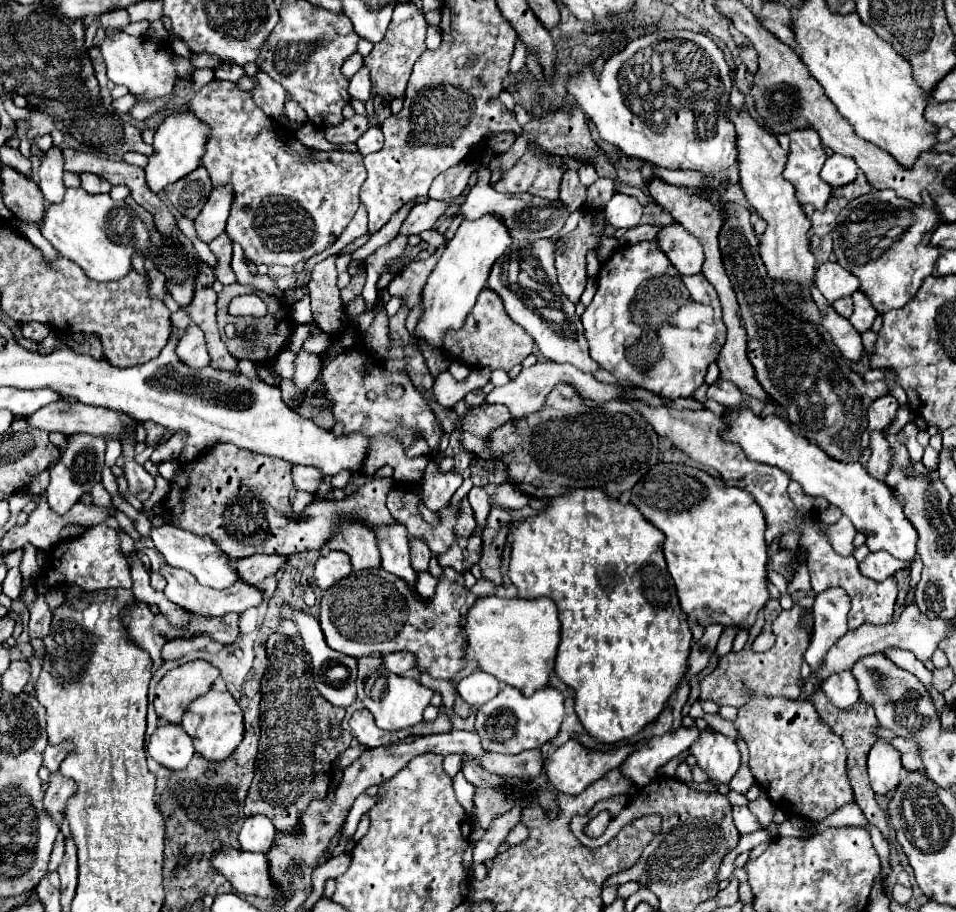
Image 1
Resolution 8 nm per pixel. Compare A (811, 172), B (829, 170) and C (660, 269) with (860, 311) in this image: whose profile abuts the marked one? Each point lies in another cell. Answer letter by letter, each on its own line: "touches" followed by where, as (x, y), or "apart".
A: apart
B: apart
C: apart

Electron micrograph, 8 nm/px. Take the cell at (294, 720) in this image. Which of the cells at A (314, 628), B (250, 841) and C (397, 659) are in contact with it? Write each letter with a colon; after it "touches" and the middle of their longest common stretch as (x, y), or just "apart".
A: touches (312, 676)
B: touches (267, 817)
C: apart

